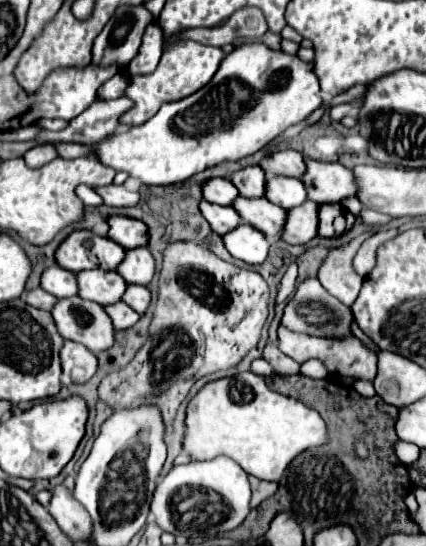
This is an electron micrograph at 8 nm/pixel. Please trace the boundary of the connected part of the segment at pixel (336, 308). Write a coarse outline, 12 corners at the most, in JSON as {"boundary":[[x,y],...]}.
{"boundary":[[317,278],[297,286],[283,326],[351,338],[353,312]]}

